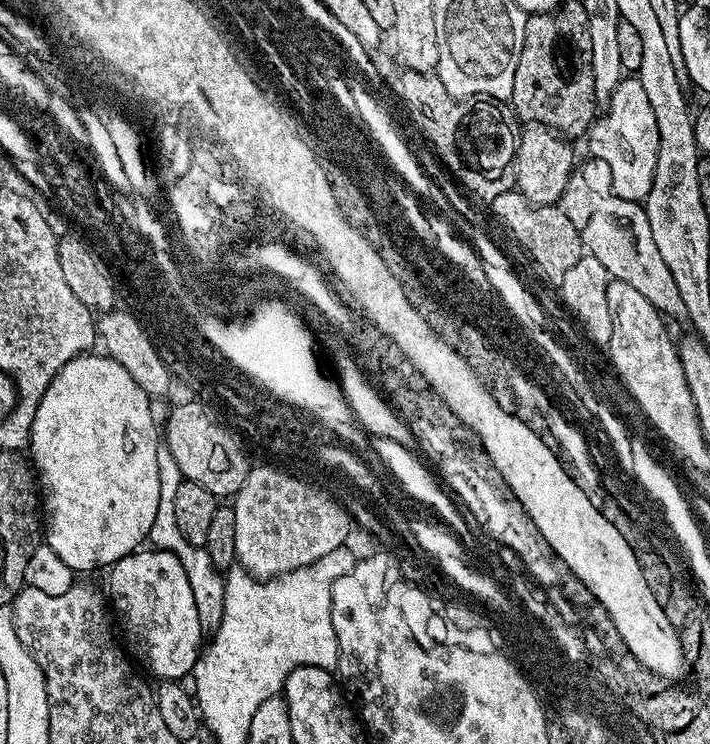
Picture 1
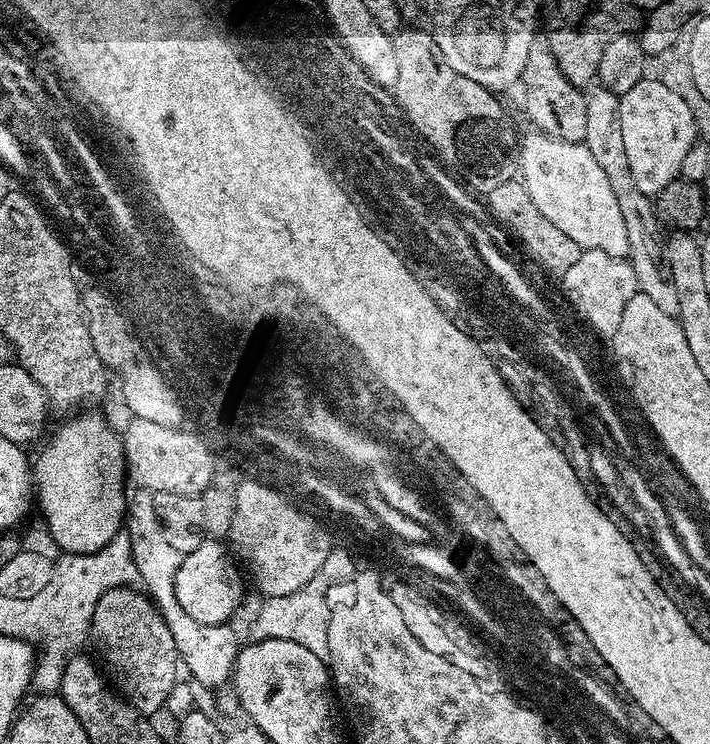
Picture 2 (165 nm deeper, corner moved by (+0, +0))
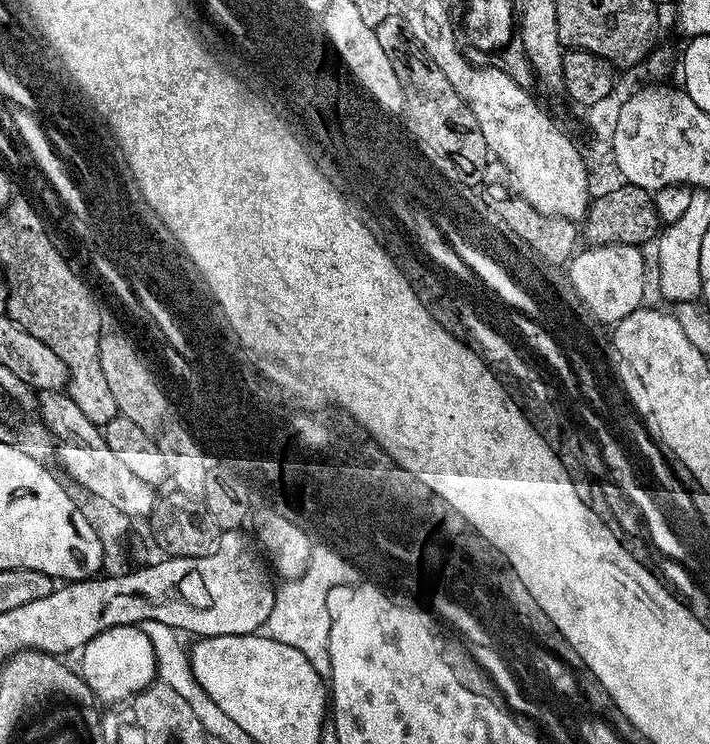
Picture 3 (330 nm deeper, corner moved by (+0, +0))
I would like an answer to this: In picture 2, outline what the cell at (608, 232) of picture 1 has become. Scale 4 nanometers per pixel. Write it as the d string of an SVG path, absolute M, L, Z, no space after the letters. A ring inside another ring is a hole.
M528 130L528 133L525 136L523 133L518 140L518 176L526 186L534 206L538 206L539 212L548 221L554 222L554 226L559 226L568 237L574 238L574 242L578 242L582 250L602 250L602 254L627 257L626 225L614 198L614 189L610 187L602 166L598 166L594 154L590 154L584 143L566 142L546 136L543 132Z

